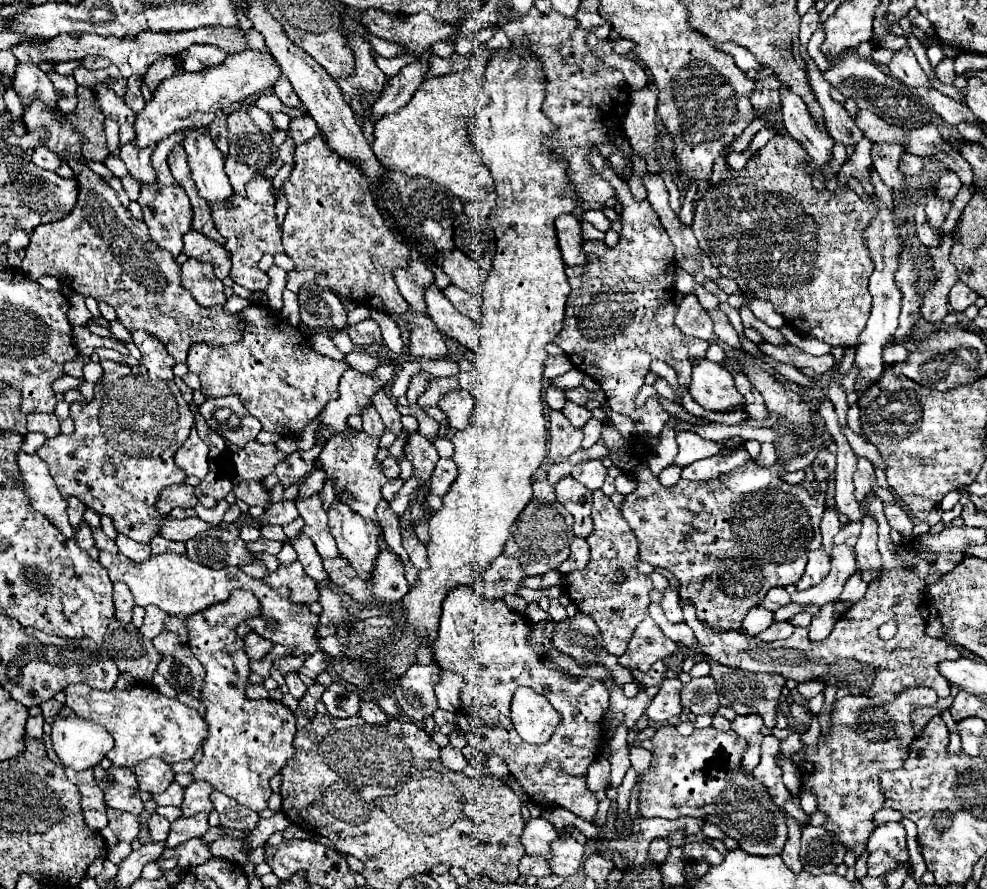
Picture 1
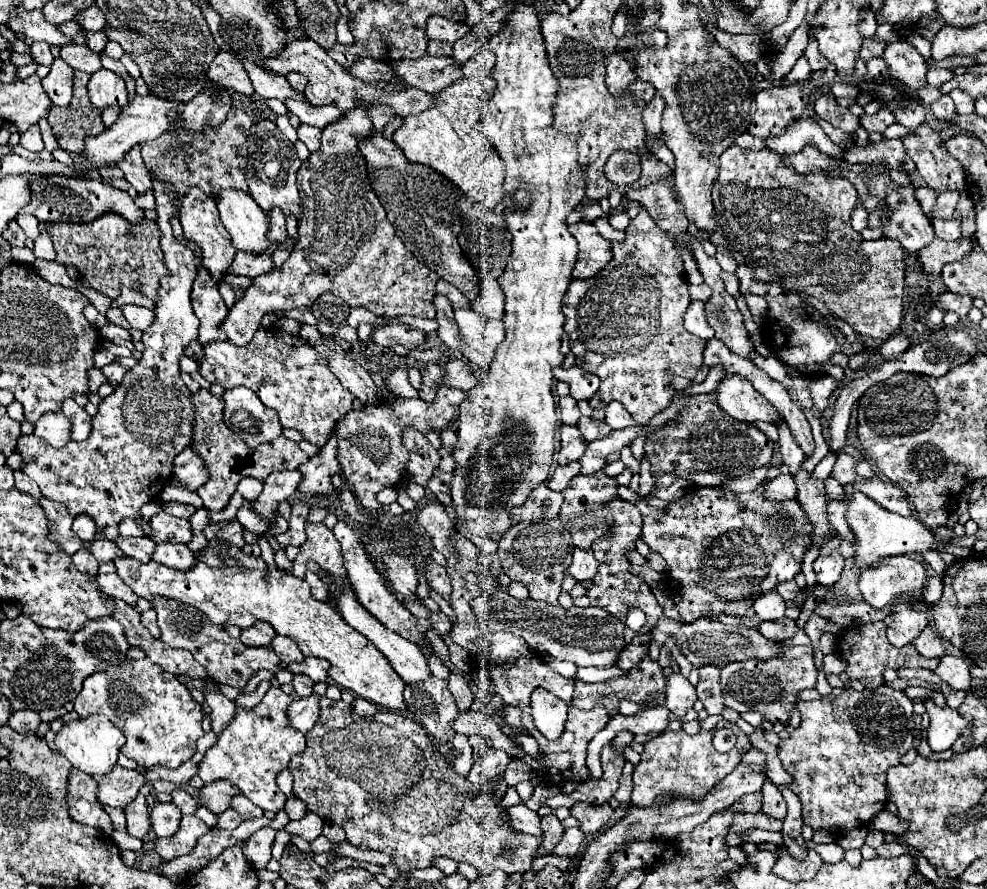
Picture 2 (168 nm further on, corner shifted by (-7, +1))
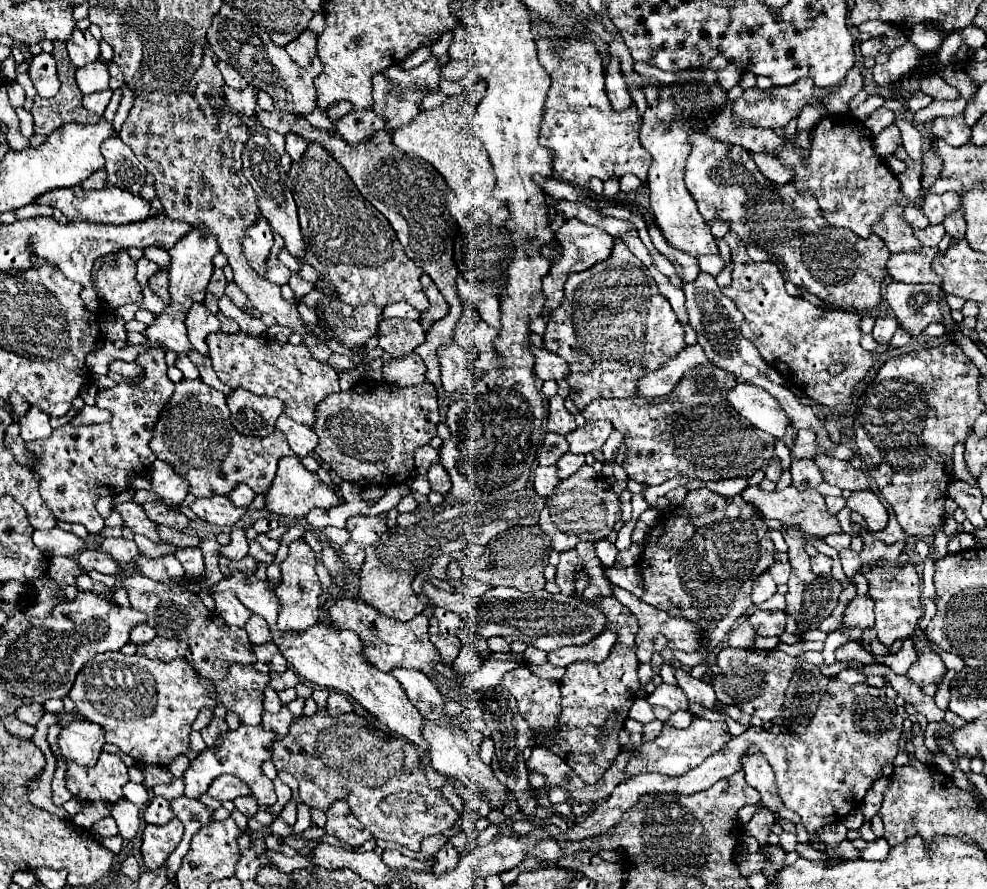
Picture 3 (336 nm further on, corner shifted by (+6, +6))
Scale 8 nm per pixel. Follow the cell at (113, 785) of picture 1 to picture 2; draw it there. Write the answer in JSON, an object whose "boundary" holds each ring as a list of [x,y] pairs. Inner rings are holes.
{"boundary":[[[115,767],[111,773],[107,775],[97,775],[97,799],[101,805],[111,805],[117,809],[123,809],[125,805],[129,805],[139,789],[145,785],[145,777],[141,771],[135,769],[123,769],[123,767]]]}

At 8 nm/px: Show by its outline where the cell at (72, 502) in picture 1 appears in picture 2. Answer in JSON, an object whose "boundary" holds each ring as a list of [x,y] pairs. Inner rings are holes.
{"boundary":[[[77,517],[77,519],[73,521],[73,531],[75,531],[75,535],[77,535],[81,541],[85,541],[85,543],[93,541],[95,535],[97,535],[97,529],[95,529],[93,519],[87,519],[87,517]]]}

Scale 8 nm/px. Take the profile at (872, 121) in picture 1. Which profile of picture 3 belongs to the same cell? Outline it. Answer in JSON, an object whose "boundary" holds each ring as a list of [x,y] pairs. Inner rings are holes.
{"boundary":[[[924,192],[924,198],[920,202],[920,208],[930,218],[930,224],[940,224],[958,206],[960,206],[960,198],[954,192],[946,192],[940,196],[934,192]]]}

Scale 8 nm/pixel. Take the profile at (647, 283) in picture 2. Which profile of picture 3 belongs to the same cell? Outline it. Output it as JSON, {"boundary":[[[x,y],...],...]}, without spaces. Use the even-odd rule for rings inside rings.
{"boundary":[[[614,238],[612,254],[606,260],[584,272],[568,276],[562,304],[546,322],[544,346],[570,364],[570,378],[566,378],[572,390],[570,398],[578,410],[584,410],[592,400],[598,398],[636,398],[640,378],[656,372],[662,364],[674,358],[686,348],[686,342],[680,322],[674,318],[668,300],[660,294],[658,284],[650,276],[648,268],[632,254],[622,238]]]}

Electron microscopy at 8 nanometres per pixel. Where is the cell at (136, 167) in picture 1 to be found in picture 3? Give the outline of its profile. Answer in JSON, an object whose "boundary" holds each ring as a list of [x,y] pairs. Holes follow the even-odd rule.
{"boundary":[[[112,136],[102,144],[102,154],[106,158],[104,168],[108,172],[108,182],[132,194],[138,194],[140,186],[144,184],[146,170],[132,154],[130,146],[124,144],[118,136]]]}

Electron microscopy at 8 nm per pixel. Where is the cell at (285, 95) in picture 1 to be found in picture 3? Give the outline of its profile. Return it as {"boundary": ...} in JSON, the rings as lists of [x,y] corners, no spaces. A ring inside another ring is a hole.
{"boundary":[[[304,30],[294,42],[290,42],[286,46],[286,52],[298,66],[302,66],[302,68],[310,66],[314,54],[316,54],[316,36],[310,30]]]}

